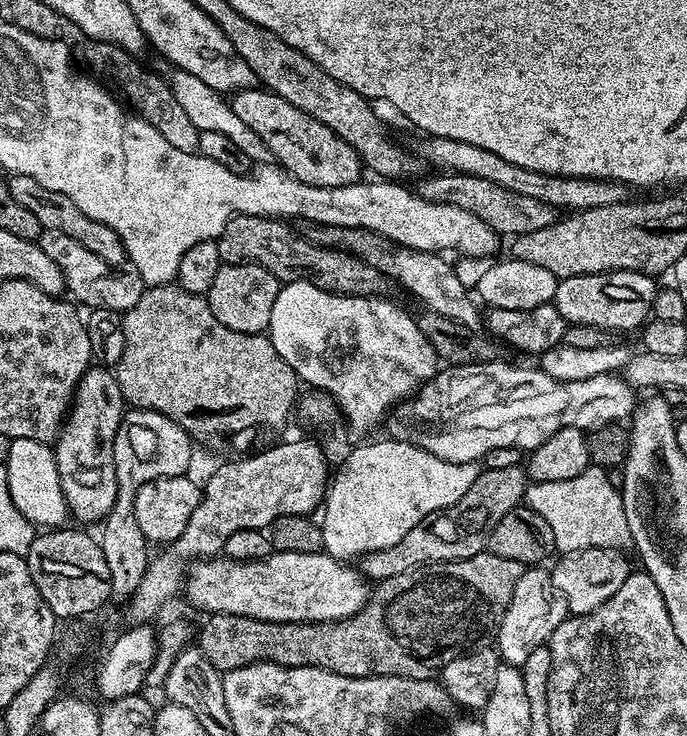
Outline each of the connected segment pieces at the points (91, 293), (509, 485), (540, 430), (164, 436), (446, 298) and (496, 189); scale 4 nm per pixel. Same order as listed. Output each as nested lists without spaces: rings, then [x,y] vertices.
[[[58,230],[41,231],[38,243],[42,250],[46,250],[46,255],[56,263],[58,270],[62,270],[67,291],[72,291],[71,299],[81,305],[84,303],[86,309],[101,308],[123,314],[133,308],[138,298],[142,298],[145,285],[142,282],[142,274],[138,274],[136,268],[107,264],[105,260],[98,258],[98,254],[86,250],[82,242],[74,242],[74,238]]]
[[[520,464],[514,466],[485,467],[474,478],[474,486],[458,498],[454,506],[435,516],[429,516],[423,524],[414,526],[402,542],[390,546],[386,550],[368,552],[359,557],[358,570],[369,581],[379,582],[386,578],[394,578],[394,574],[406,574],[406,570],[419,568],[421,564],[442,564],[445,560],[465,560],[474,558],[474,554],[485,551],[488,546],[488,536],[492,528],[506,518],[515,508],[521,507],[524,491],[528,489],[527,471]]]
[[[500,359],[458,364],[437,371],[415,395],[389,415],[387,435],[393,440],[410,442],[446,462],[471,464],[483,461],[490,450],[531,450],[542,446],[546,438],[563,428],[591,430],[620,424],[636,411],[637,393],[627,379],[619,375],[586,378],[585,381],[555,381],[540,366],[523,368]]]
[[[147,410],[125,411],[112,451],[118,494],[110,514],[102,521],[104,533],[99,533],[98,536],[102,555],[110,569],[112,596],[121,602],[131,600],[138,586],[142,586],[142,578],[146,578],[150,559],[150,545],[138,527],[138,518],[134,518],[134,498],[138,490],[142,490],[146,482],[154,482],[154,478],[187,473],[192,464],[192,447],[194,441],[187,430],[162,413]]]
[[[313,224],[307,229],[308,239],[313,240],[315,244],[321,244],[327,248],[338,248],[348,252],[351,256],[359,256],[361,260],[366,261],[370,266],[374,266],[382,274],[386,274],[389,281],[401,284],[412,296],[417,296],[424,303],[423,307],[430,312],[437,312],[462,326],[466,326],[471,332],[479,333],[482,328],[482,312],[472,305],[469,295],[470,289],[459,281],[455,267],[451,263],[447,264],[445,257],[439,252],[423,252],[413,248],[404,248],[401,244],[393,244],[391,240],[381,239],[370,230],[365,228],[339,228],[338,226],[326,226],[325,224]]]
[[[461,172],[432,175],[436,176],[428,176],[420,185],[415,185],[417,196],[470,210],[470,214],[482,218],[482,222],[486,222],[486,226],[490,226],[501,237],[515,238],[530,234],[534,230],[542,230],[542,226],[550,226],[558,218],[557,209],[546,202],[528,198],[526,194],[514,194],[514,190],[506,190],[506,186],[498,186],[495,182],[486,182],[486,178],[474,178]]]

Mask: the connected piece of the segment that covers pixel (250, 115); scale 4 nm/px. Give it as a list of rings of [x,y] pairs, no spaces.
[[[257,86],[243,88],[241,92],[235,93],[230,103],[234,114],[238,114],[238,118],[242,118],[242,122],[246,122],[246,126],[250,126],[250,130],[254,130],[258,138],[262,138],[262,142],[268,148],[269,157],[285,172],[298,178],[298,182],[306,182],[310,186],[350,186],[361,179],[362,161],[354,146],[350,146],[341,136],[334,134],[330,126],[318,122],[318,118],[310,118],[310,114],[298,110],[298,106],[290,106],[286,98],[278,98],[278,94],[268,91],[263,86]]]

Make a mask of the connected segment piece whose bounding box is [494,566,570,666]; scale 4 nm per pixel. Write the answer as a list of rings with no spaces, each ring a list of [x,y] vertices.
[[[544,566],[525,567],[522,578],[518,578],[518,586],[514,586],[514,598],[510,598],[510,606],[506,606],[506,614],[496,632],[494,644],[501,661],[523,666],[526,658],[530,658],[536,648],[547,645],[552,632],[558,630],[558,626],[569,615],[563,594],[552,584],[551,571]]]

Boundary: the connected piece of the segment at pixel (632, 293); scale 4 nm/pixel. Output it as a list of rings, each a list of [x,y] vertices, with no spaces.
[[[599,272],[589,276],[571,276],[559,281],[554,303],[558,314],[562,314],[568,324],[589,324],[627,334],[631,328],[639,329],[652,316],[652,303],[658,291],[656,282],[645,272]]]

